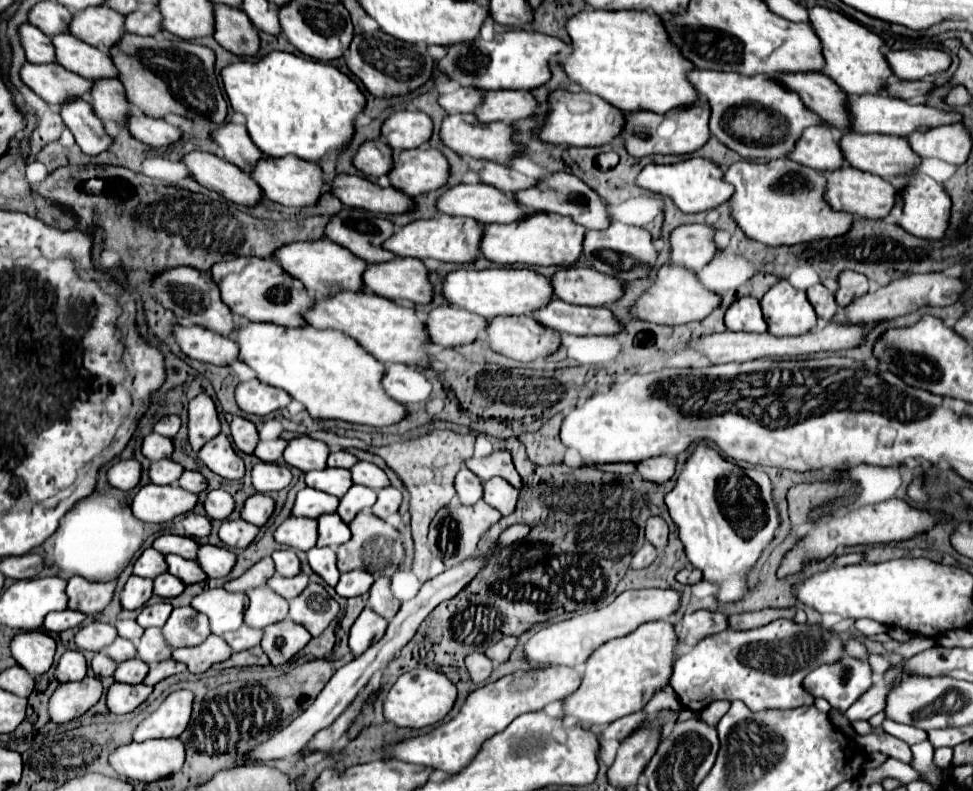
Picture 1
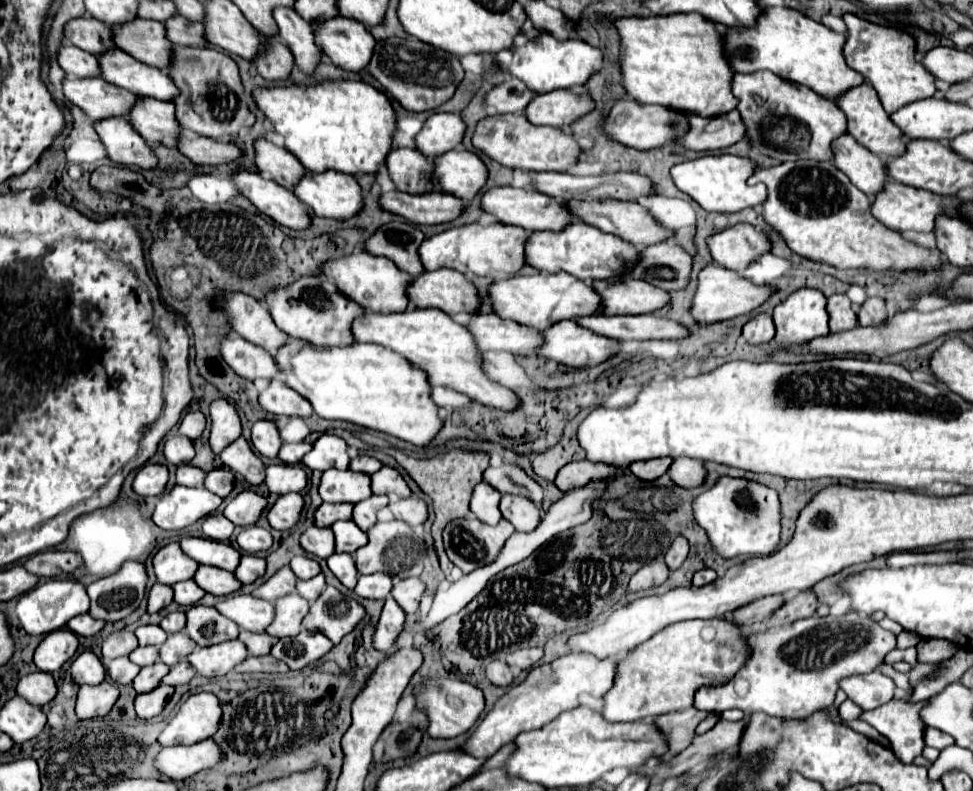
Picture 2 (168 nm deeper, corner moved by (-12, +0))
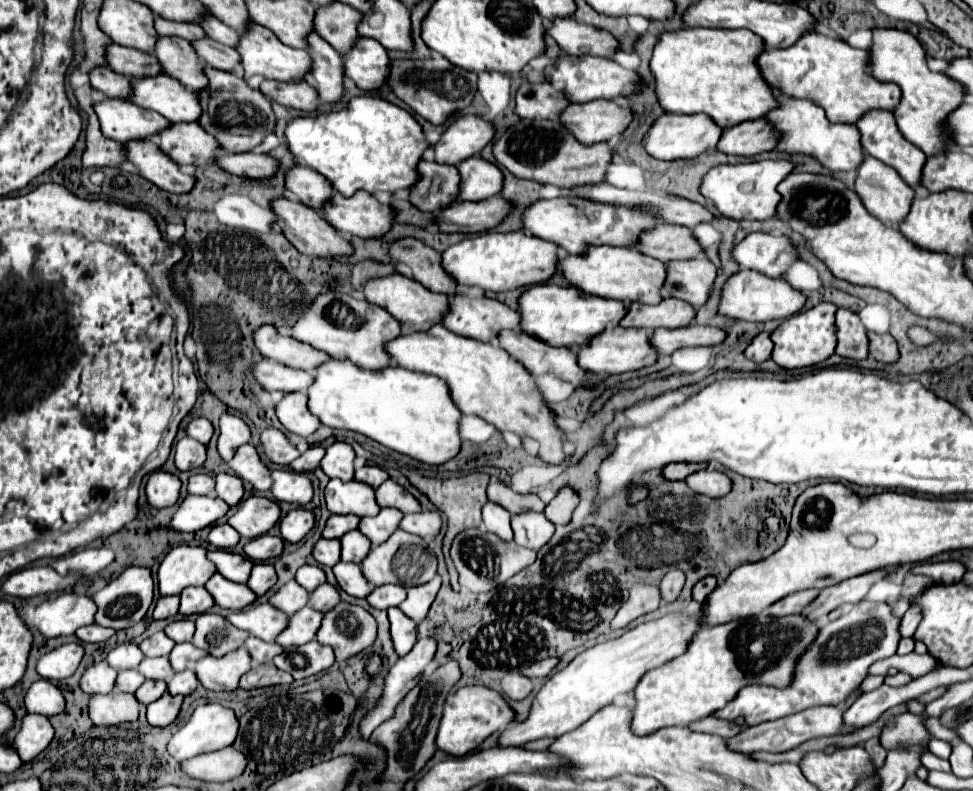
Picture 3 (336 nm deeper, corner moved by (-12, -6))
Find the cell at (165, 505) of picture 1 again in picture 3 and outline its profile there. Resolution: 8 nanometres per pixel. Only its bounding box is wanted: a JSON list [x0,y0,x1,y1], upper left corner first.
[171,494,229,532]

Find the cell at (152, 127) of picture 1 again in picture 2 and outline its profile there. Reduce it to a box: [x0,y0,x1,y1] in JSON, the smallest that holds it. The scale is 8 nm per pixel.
[177,132,239,164]

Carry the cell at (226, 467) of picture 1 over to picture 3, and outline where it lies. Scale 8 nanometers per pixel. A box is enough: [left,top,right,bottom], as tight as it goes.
[229,444,273,492]

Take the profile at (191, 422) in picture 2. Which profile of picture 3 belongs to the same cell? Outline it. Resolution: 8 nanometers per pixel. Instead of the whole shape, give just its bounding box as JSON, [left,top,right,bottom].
[187,418,213,444]

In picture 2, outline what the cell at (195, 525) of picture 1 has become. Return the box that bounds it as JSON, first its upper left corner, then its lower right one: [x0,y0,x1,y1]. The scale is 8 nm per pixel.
[203,514,235,542]

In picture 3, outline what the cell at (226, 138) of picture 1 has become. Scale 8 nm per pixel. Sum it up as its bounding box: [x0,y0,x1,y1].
[287,166,335,208]

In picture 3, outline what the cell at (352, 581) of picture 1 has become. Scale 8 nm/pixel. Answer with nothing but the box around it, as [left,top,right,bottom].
[367,584,407,610]

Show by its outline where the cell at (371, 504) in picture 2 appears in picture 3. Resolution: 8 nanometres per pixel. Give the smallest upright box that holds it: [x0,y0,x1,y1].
[359,508,403,546]

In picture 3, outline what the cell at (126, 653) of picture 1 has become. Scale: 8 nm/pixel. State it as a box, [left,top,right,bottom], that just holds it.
[137,656,173,682]

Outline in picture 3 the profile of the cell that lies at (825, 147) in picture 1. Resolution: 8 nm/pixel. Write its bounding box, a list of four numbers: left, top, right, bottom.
[855,156,915,226]

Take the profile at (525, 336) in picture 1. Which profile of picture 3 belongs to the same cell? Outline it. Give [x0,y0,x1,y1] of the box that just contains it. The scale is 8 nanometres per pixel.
[579,328,657,374]

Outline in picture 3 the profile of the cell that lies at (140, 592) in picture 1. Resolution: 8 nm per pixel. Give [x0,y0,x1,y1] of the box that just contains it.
[153,596,179,620]

